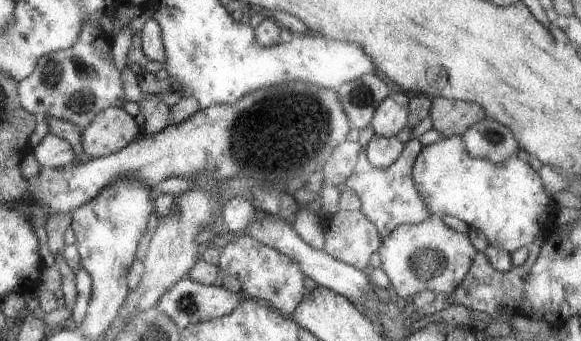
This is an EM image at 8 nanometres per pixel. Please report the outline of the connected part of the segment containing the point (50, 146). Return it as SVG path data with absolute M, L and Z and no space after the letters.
M49 132L30 150L34 160L41 168L69 166L76 154L76 151L72 149L72 145L68 141L59 139Z

